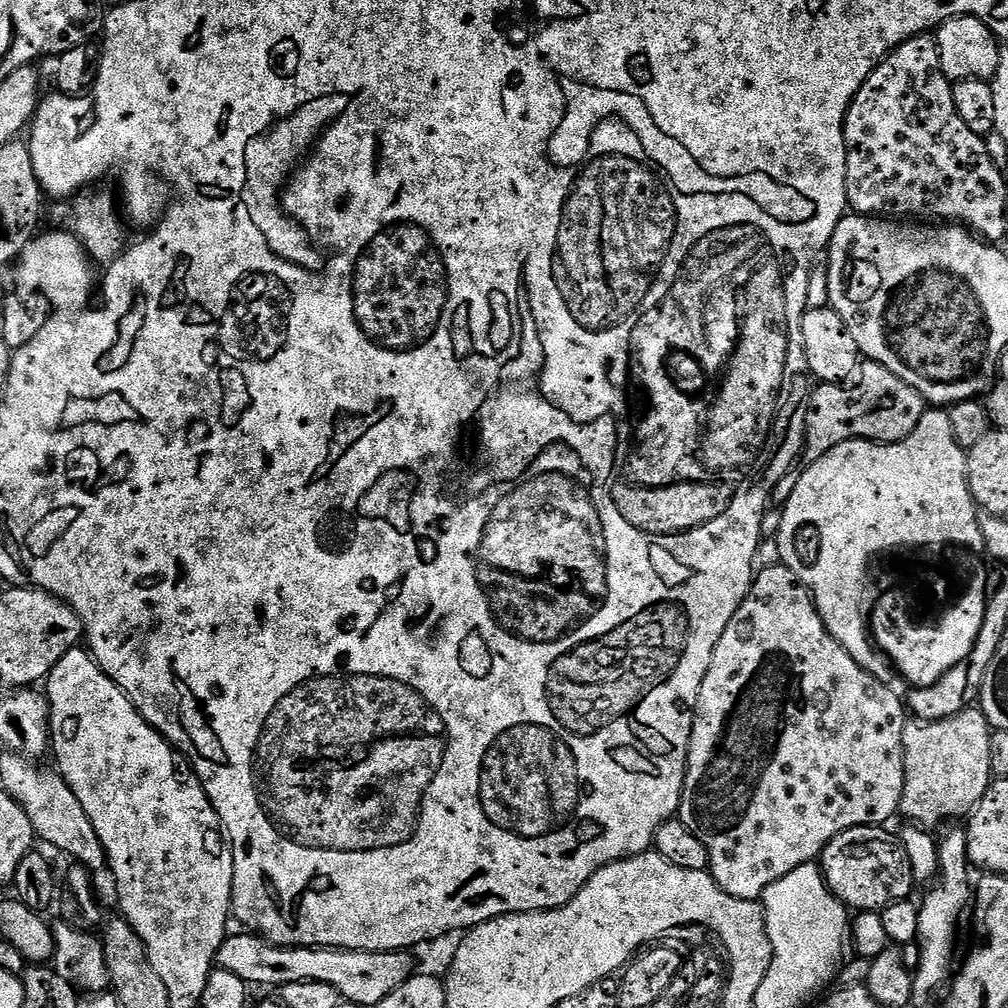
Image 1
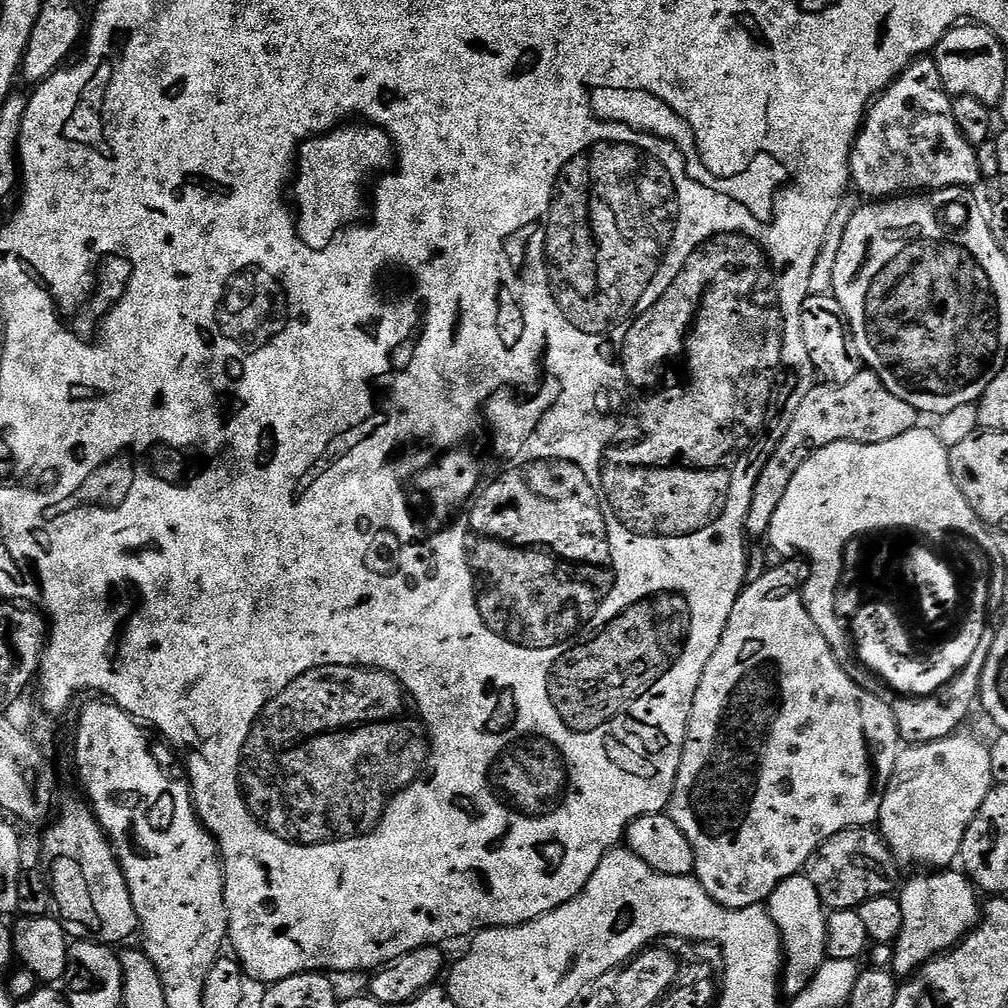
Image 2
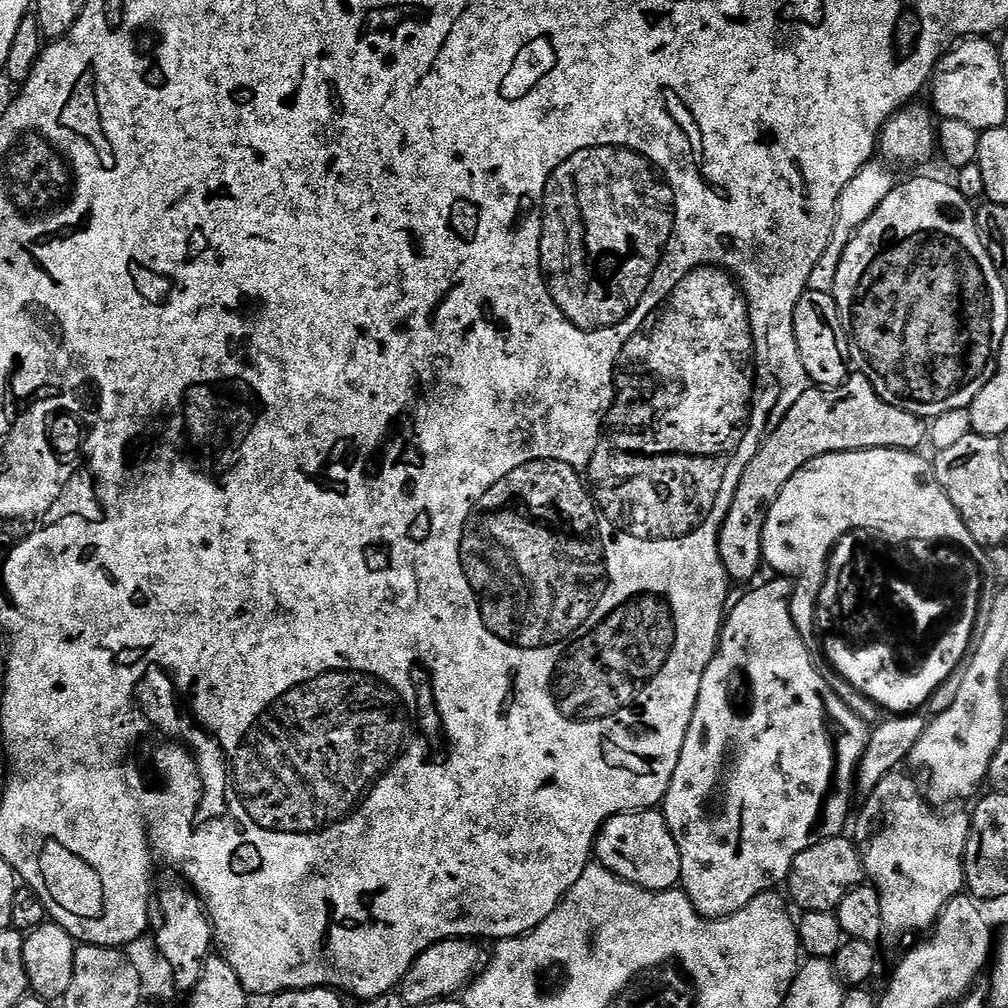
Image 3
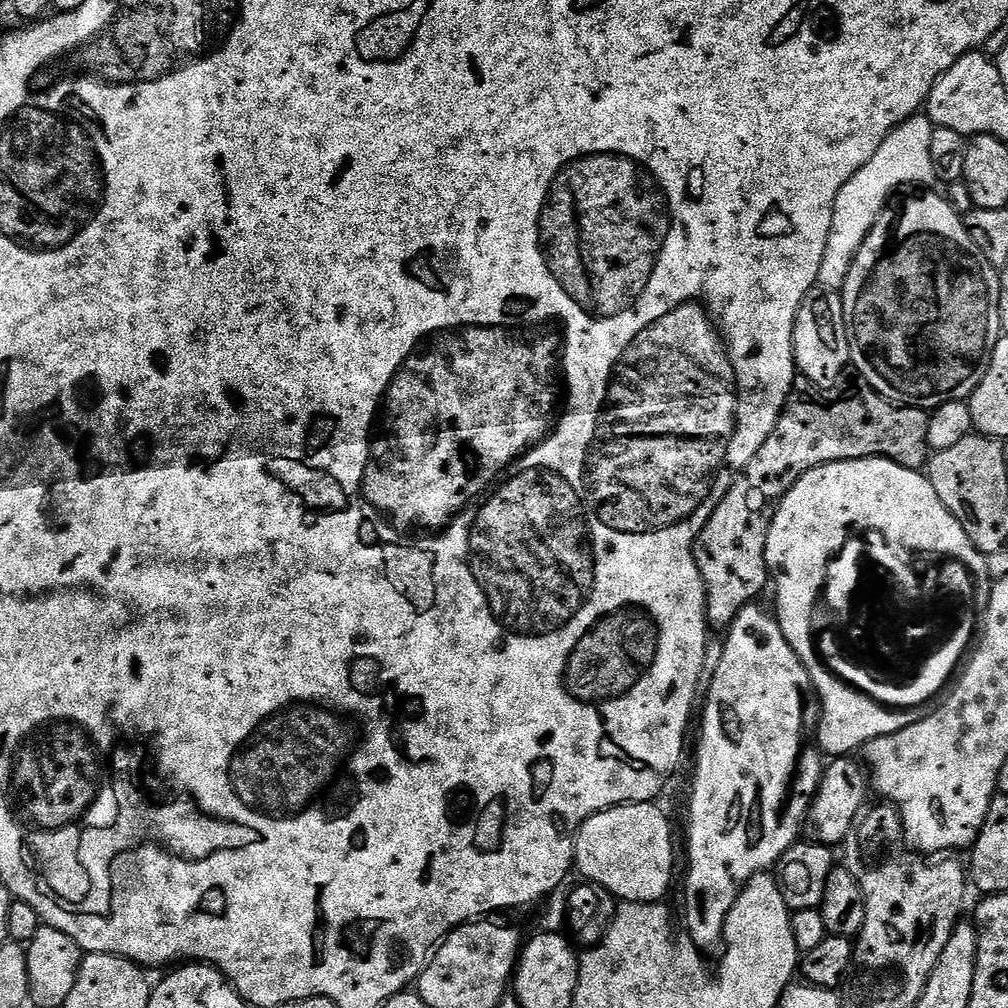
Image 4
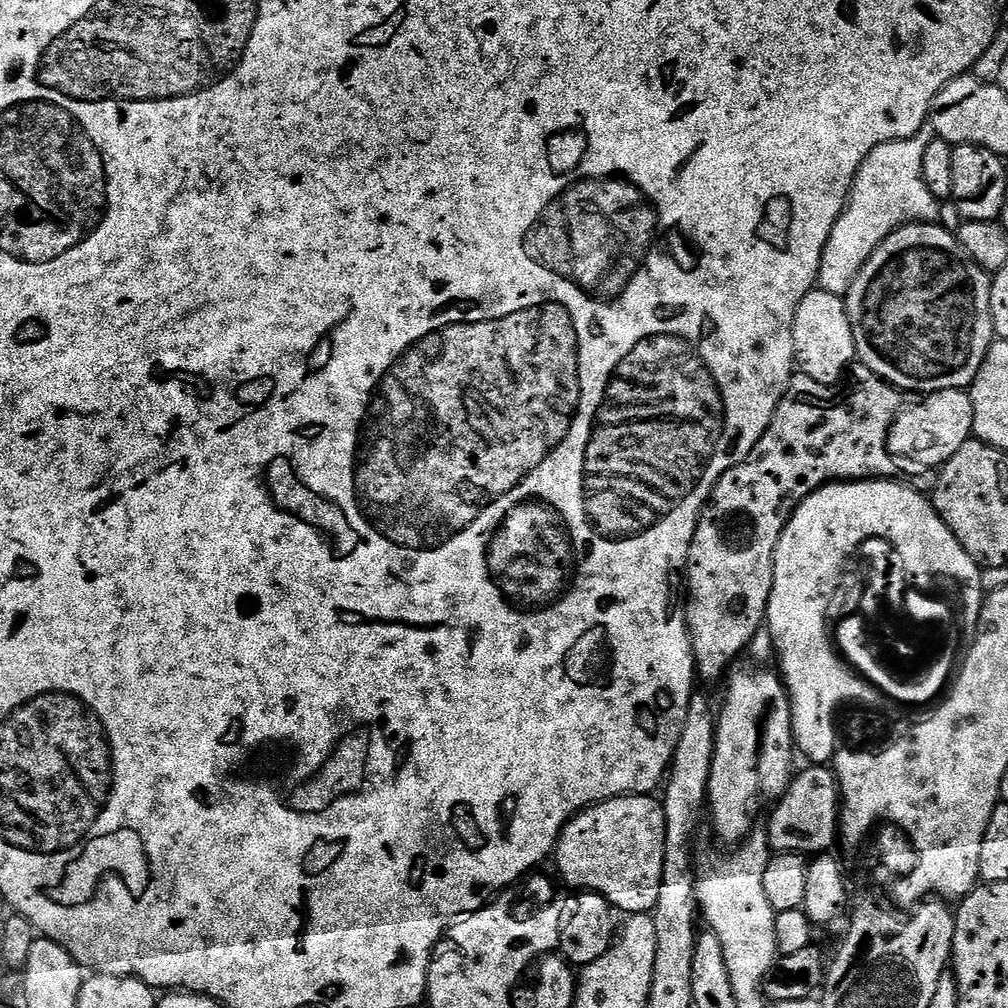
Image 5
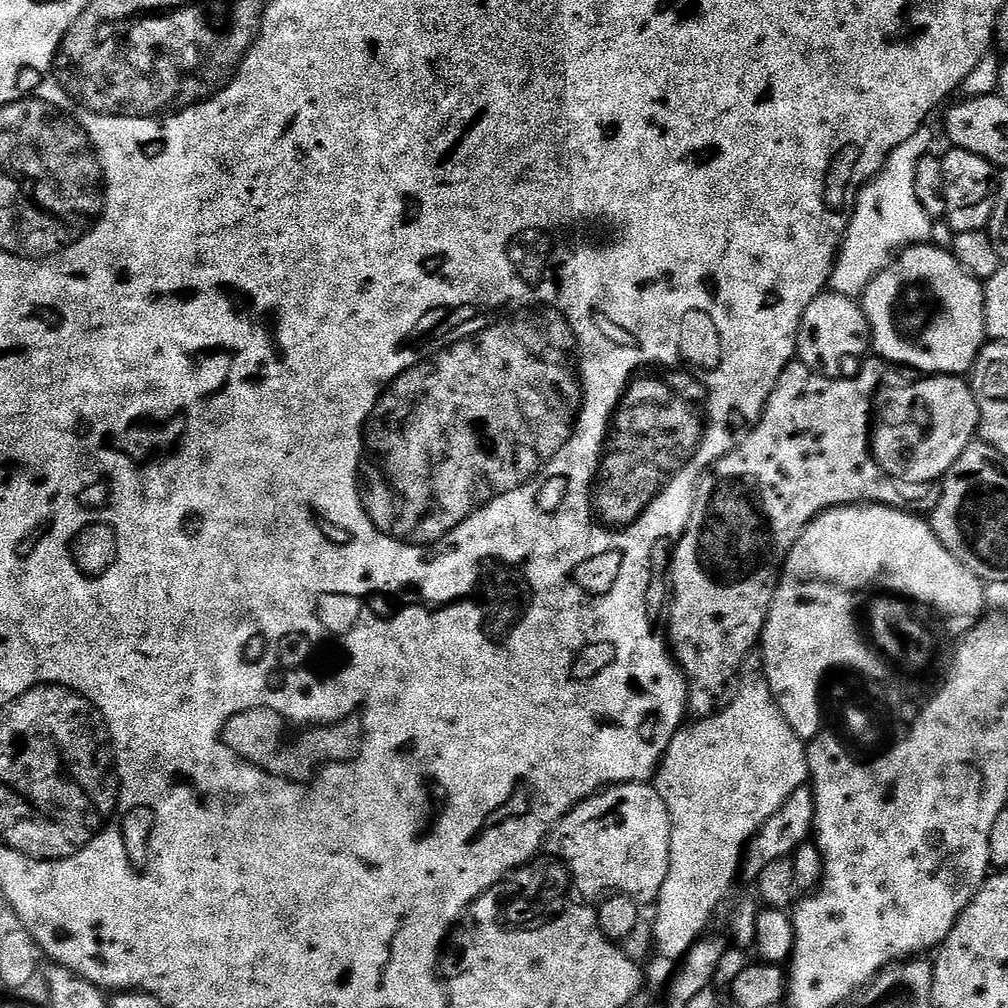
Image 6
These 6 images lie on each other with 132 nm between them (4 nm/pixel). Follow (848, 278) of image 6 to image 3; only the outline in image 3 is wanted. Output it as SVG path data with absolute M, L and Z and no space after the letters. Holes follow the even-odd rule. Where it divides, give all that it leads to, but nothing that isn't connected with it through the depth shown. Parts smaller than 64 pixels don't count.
M869 162L869 164L859 172L848 183L846 190L842 190L842 194L838 198L838 206L836 207L836 225L832 231L830 242L826 246L826 250L822 254L822 258L818 258L818 262L814 266L814 270L808 279L808 288L813 292L831 292L838 278L838 266L842 262L842 254L846 250L846 246L852 240L852 236L857 232L870 218L870 214L874 214L874 210L878 210L878 206L882 206L882 202L886 198L886 194L890 194L890 190L895 188L898 180L892 177L893 169L887 163Z

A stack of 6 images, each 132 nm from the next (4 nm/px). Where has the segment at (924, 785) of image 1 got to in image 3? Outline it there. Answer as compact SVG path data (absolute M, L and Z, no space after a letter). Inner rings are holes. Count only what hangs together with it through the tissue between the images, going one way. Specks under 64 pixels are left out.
M897 770L886 774L886 778L882 778L882 782L878 782L878 786L873 792L867 793L866 800L868 805L861 810L860 816L864 820L877 820L880 823L880 829L873 834L868 840L868 845L863 845L862 855L864 858L864 869L867 879L873 888L878 890L878 894L882 898L882 918L884 922L884 936L887 939L900 940L903 936L912 936L915 932L924 934L931 929L936 923L936 919L942 914L942 910L947 906L955 896L961 895L965 891L964 883L964 851L968 845L968 833L972 831L972 822L967 811L965 812L948 812L952 810L941 810L939 807L933 806L927 795L916 785L916 780L912 776L907 776L904 770Z

